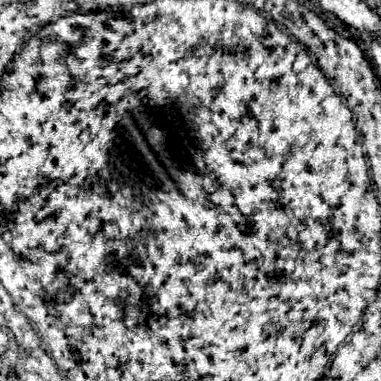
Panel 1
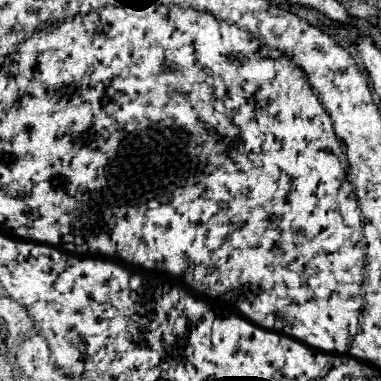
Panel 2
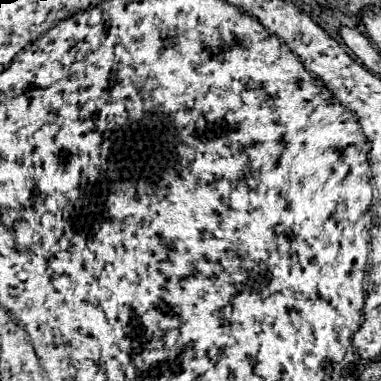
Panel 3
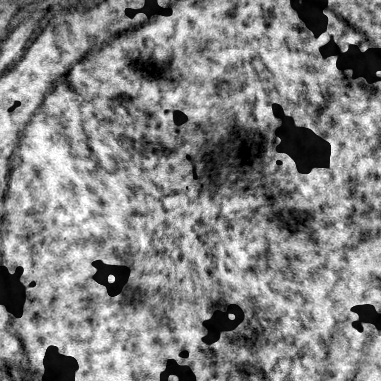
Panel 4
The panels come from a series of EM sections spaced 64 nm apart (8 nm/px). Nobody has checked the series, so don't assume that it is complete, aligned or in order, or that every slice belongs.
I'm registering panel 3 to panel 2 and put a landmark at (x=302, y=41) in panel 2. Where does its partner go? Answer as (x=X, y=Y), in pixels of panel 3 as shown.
(x=302, y=36)

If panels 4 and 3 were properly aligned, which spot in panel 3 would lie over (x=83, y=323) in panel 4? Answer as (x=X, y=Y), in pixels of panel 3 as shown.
(x=296, y=312)

